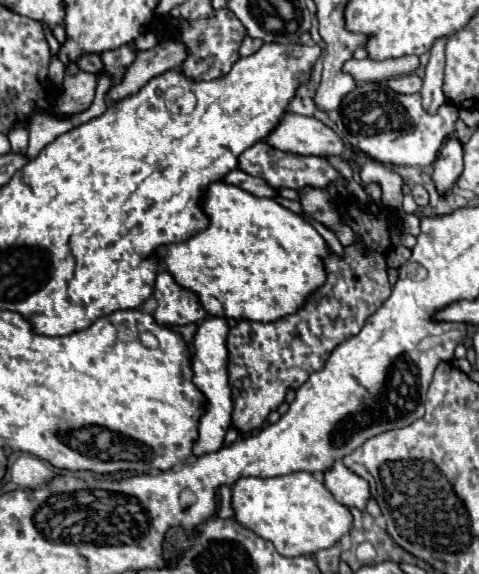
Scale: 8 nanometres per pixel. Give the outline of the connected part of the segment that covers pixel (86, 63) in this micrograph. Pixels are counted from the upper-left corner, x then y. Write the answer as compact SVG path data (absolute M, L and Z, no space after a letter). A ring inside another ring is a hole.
M84 54L84 56L80 56L80 58L78 58L78 68L80 68L82 72L92 72L92 74L104 70L102 60L100 60L96 54Z

